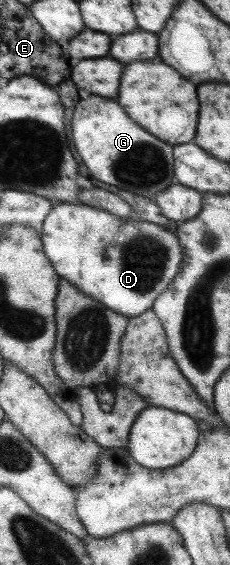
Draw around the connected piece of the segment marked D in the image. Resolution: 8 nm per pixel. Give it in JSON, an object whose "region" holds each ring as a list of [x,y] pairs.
{"region":[[[82,202],[54,203],[41,230],[46,256],[50,258],[59,279],[73,284],[93,300],[123,316],[135,317],[149,311],[158,296],[170,287],[182,268],[182,242],[176,233],[163,229],[161,225],[138,221],[136,218],[119,218],[102,208],[93,208]]]}

